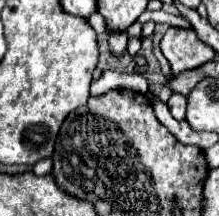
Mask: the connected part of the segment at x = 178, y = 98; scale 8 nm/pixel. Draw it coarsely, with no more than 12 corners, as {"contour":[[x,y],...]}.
{"contour":[[174,92],[168,108],[174,118],[184,120],[186,96]]}

